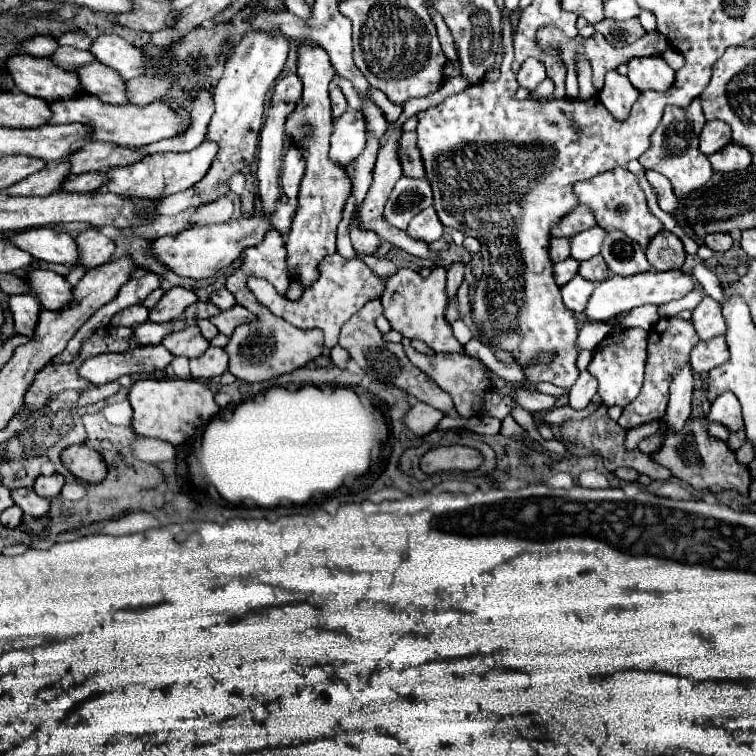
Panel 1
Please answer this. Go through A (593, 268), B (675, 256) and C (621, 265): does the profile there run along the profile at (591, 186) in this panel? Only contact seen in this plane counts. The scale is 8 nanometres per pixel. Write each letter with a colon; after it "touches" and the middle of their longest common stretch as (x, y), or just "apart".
A: apart
B: touches (653, 236)
C: touches (628, 237)

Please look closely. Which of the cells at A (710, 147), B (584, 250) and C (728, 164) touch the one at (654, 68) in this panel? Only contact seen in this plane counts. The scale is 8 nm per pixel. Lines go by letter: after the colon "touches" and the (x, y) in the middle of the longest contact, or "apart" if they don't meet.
A: apart
B: apart
C: apart

